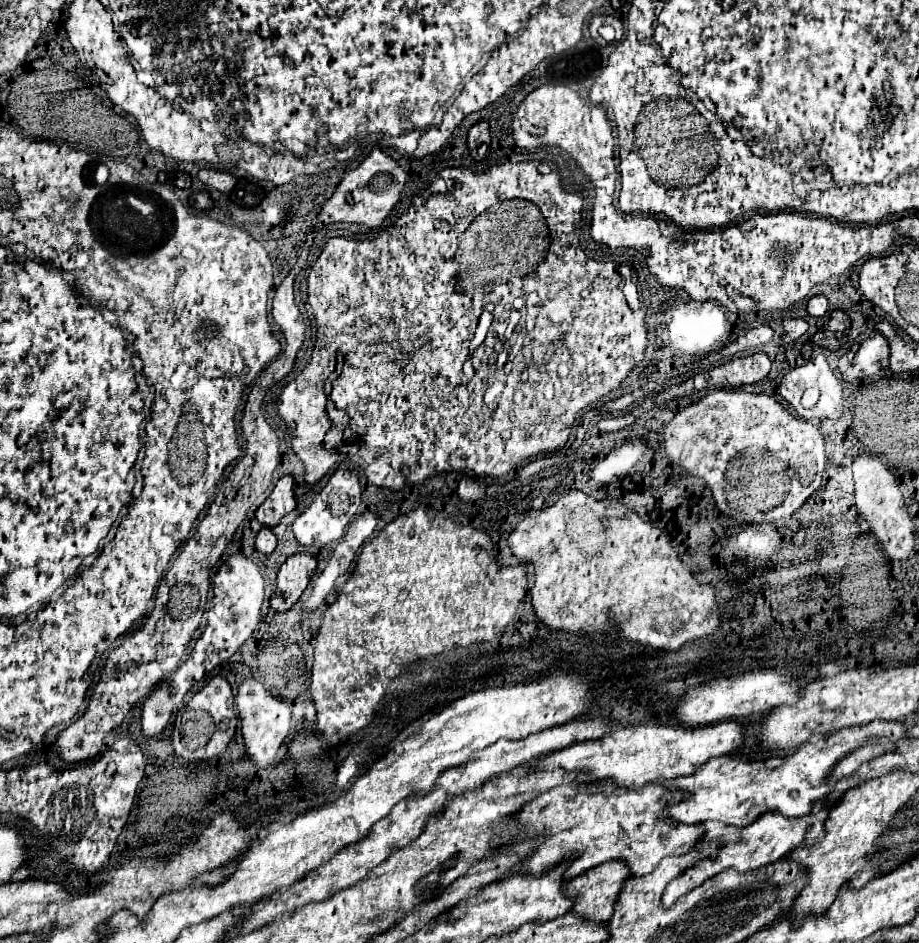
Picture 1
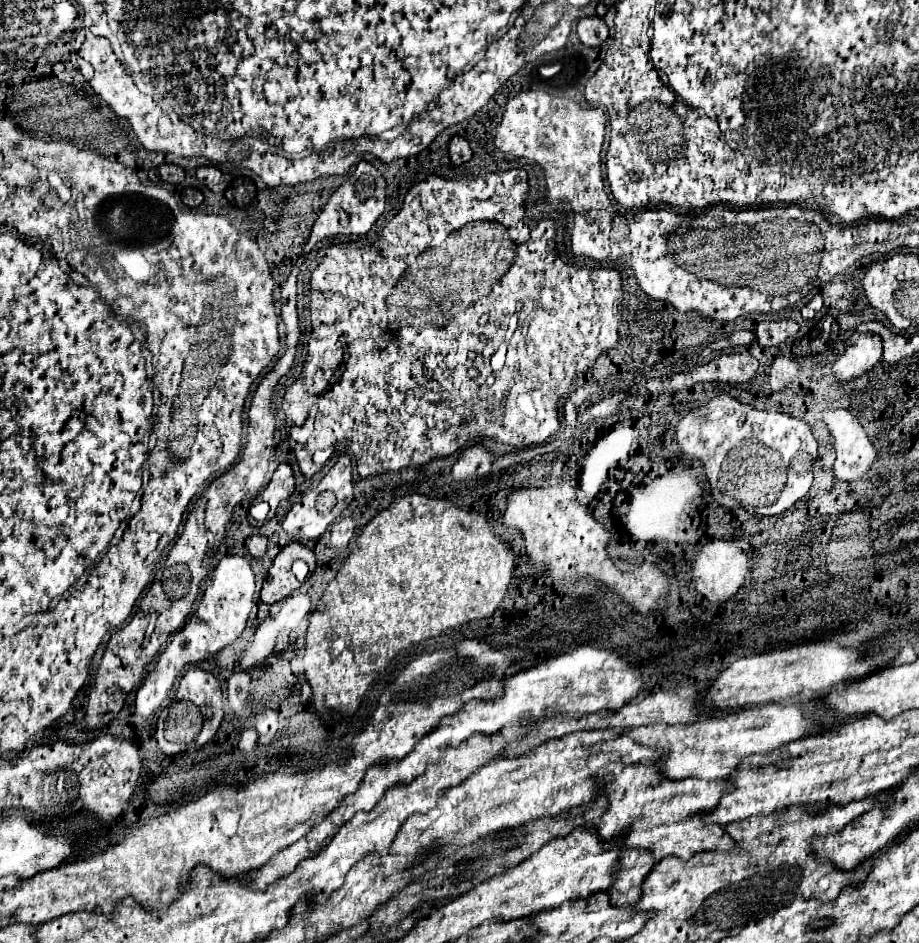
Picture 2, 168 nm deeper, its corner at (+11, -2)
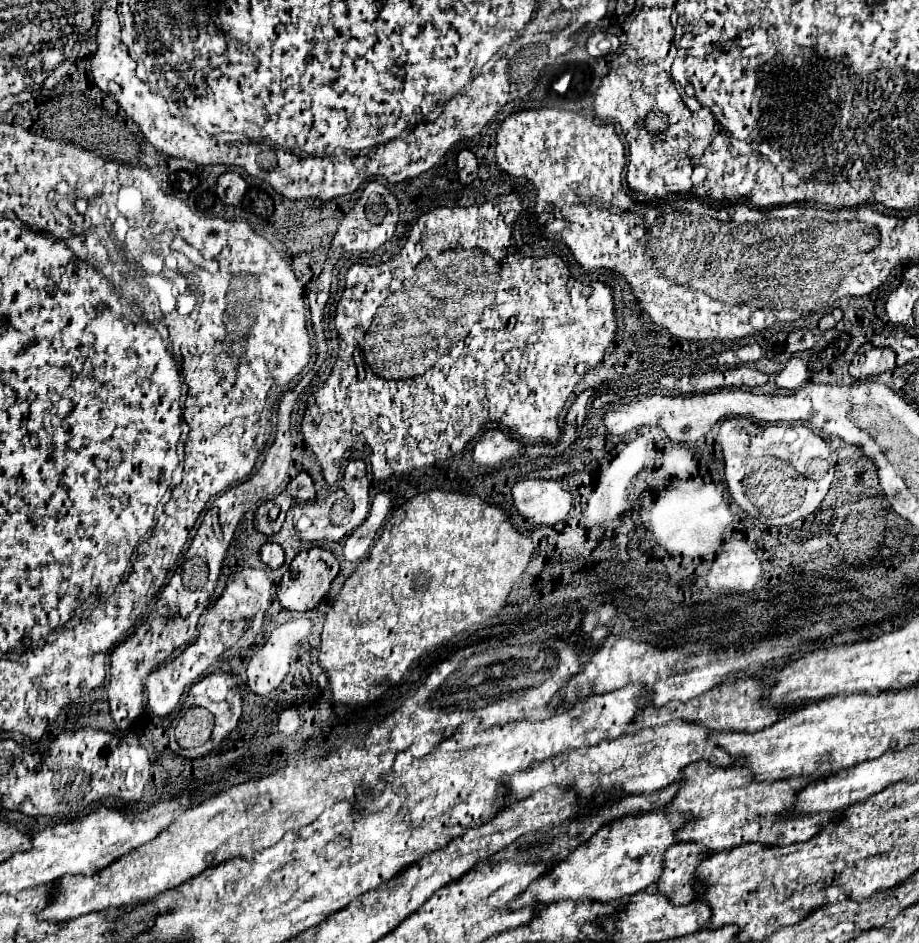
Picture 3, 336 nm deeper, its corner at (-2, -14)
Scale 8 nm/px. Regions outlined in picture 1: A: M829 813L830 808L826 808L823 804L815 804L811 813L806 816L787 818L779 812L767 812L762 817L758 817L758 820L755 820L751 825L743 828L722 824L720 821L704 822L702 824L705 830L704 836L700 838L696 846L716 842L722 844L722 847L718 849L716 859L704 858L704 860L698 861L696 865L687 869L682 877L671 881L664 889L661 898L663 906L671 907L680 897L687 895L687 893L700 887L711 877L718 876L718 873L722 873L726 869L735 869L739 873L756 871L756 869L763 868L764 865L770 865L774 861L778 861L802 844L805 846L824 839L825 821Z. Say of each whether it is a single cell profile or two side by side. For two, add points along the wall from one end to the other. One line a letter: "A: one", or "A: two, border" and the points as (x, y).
A: one

